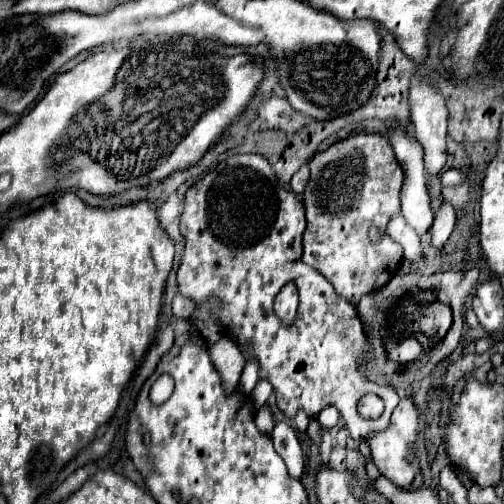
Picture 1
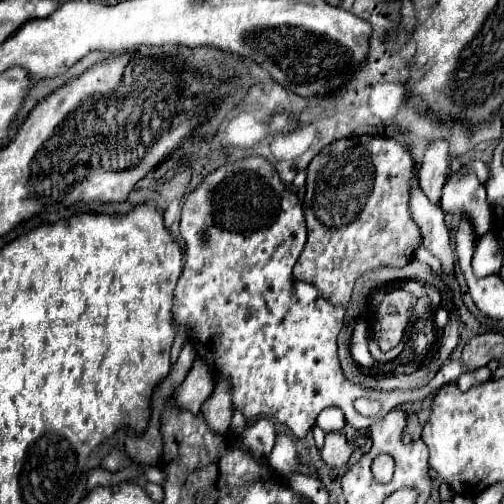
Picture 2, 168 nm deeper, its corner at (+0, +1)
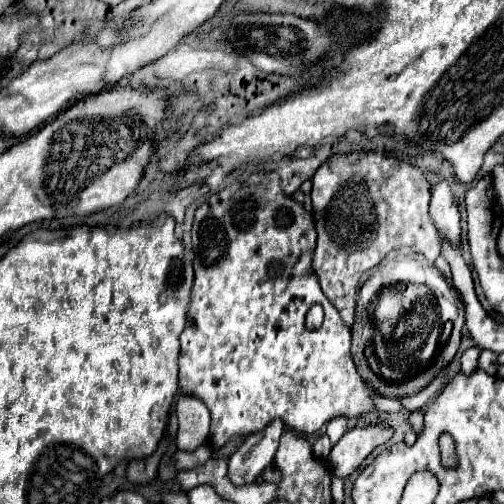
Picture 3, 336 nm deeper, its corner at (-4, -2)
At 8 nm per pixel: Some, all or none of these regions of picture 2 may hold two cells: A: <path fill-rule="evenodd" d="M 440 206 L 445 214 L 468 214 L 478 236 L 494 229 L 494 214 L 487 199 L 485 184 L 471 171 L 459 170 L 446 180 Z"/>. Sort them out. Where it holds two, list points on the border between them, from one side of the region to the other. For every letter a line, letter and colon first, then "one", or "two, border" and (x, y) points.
A: one

